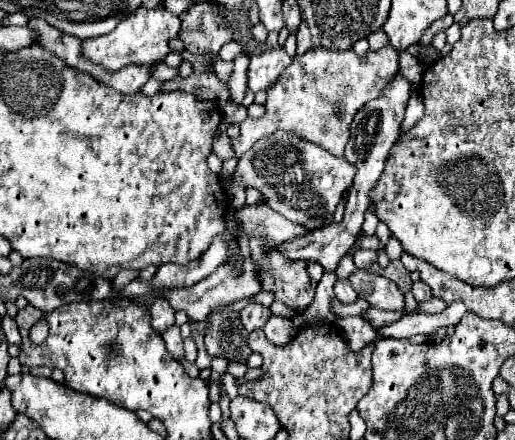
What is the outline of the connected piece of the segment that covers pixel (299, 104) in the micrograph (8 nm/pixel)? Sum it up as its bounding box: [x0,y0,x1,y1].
[231,47,399,159]

